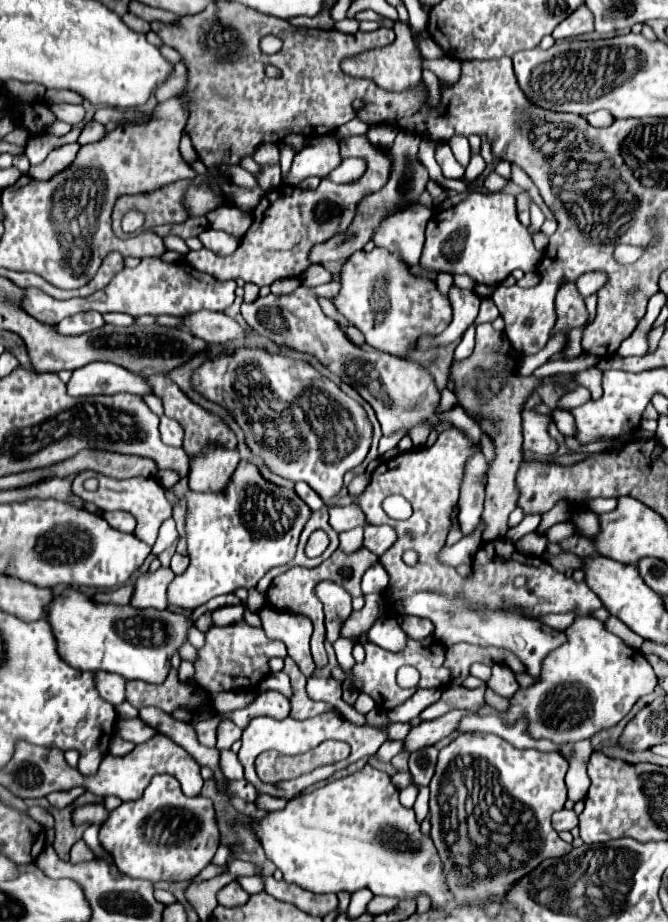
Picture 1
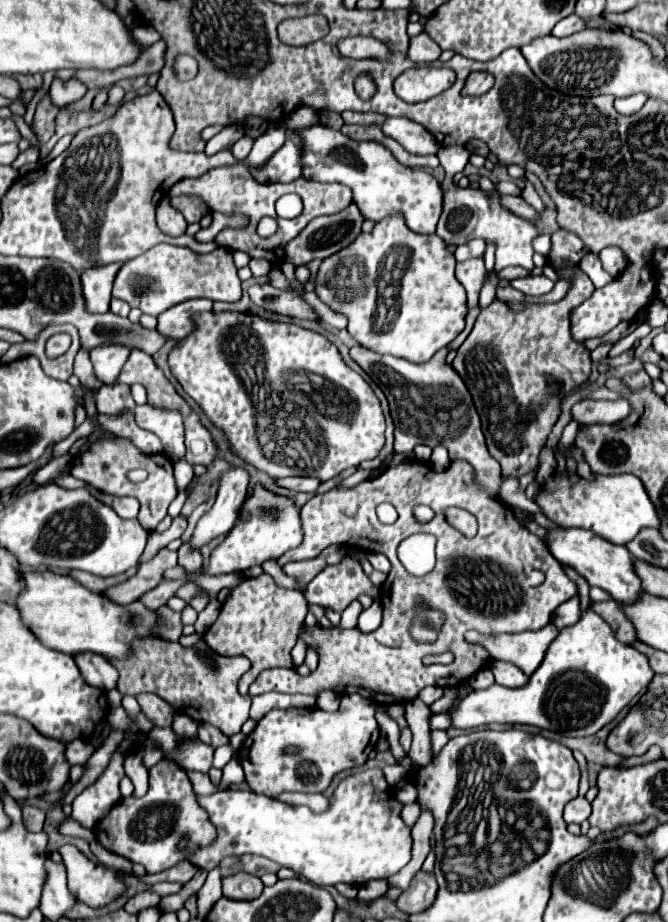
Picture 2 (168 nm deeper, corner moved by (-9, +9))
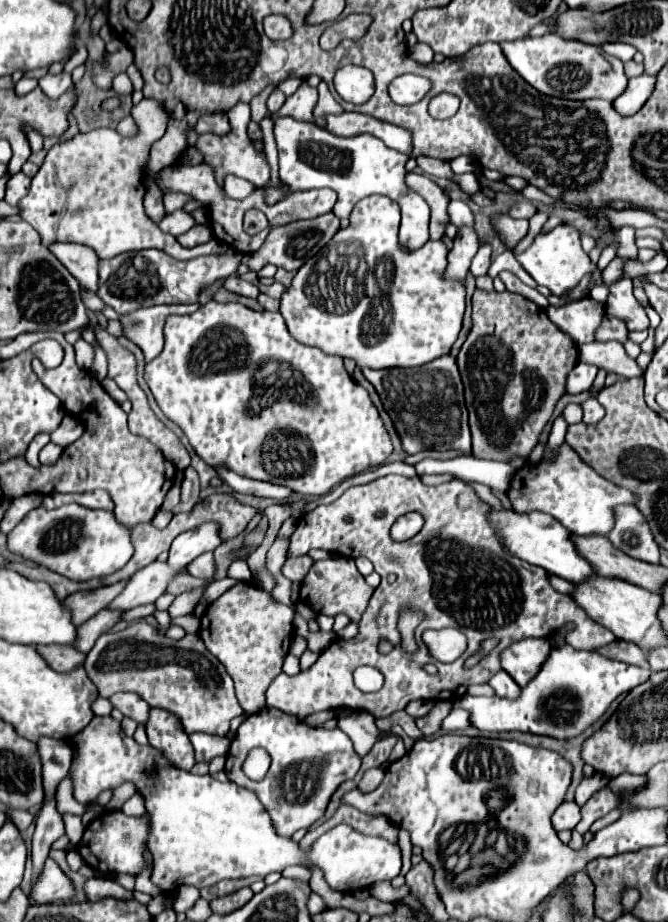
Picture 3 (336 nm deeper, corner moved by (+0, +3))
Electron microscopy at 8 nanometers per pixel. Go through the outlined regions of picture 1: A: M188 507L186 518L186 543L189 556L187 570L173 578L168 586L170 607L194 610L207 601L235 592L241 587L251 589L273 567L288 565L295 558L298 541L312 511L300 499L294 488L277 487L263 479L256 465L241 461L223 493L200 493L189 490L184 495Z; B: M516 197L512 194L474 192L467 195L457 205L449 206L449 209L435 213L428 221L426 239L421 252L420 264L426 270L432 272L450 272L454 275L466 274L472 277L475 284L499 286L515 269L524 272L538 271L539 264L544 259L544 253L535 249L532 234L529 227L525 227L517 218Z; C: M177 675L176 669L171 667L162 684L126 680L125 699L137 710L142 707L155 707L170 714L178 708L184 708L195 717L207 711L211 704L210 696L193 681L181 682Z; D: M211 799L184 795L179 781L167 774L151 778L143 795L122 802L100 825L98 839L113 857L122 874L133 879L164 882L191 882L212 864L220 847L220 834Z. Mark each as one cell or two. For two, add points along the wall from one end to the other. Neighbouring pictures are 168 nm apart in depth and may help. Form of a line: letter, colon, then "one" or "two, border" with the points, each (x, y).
A: one
B: one
C: one
D: one

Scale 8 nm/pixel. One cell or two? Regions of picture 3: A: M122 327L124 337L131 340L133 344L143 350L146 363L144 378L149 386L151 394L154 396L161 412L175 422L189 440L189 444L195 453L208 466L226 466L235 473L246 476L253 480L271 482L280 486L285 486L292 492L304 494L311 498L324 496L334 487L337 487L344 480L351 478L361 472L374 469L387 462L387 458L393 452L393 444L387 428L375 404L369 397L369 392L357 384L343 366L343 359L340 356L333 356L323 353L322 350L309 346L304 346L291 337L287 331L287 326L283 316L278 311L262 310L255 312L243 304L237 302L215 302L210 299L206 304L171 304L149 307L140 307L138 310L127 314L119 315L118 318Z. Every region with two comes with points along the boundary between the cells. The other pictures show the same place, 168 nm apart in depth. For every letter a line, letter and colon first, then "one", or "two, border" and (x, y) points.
A: two, border (200, 305), (191, 313), (172, 314), (164, 320), (162, 349), (151, 361), (146, 363)

